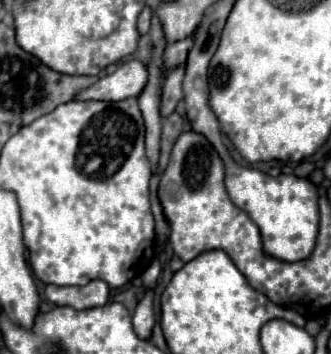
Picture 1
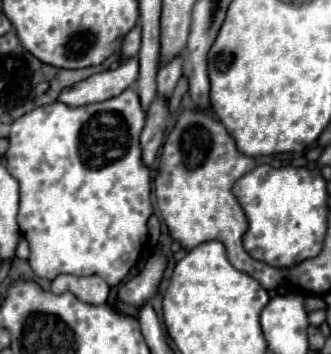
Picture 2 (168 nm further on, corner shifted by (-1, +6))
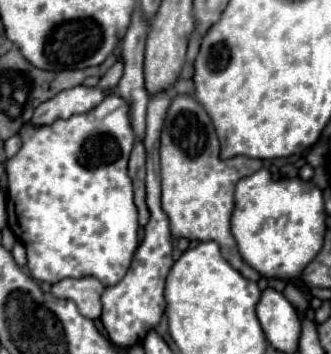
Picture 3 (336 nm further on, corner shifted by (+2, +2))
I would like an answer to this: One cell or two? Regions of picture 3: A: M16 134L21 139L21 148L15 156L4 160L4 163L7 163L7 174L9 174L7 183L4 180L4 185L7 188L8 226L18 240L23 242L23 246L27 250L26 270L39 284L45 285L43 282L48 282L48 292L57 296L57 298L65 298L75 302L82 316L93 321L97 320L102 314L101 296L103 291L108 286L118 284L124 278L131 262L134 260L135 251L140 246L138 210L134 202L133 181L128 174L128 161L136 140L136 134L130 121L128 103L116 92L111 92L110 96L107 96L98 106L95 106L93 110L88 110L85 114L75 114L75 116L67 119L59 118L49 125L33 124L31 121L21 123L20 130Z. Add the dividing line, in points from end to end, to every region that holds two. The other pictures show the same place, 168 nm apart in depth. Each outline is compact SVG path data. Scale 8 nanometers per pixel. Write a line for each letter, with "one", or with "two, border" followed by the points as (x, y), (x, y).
A: two, border (49, 286), (65, 277), (91, 276), (96, 277), (105, 287)

